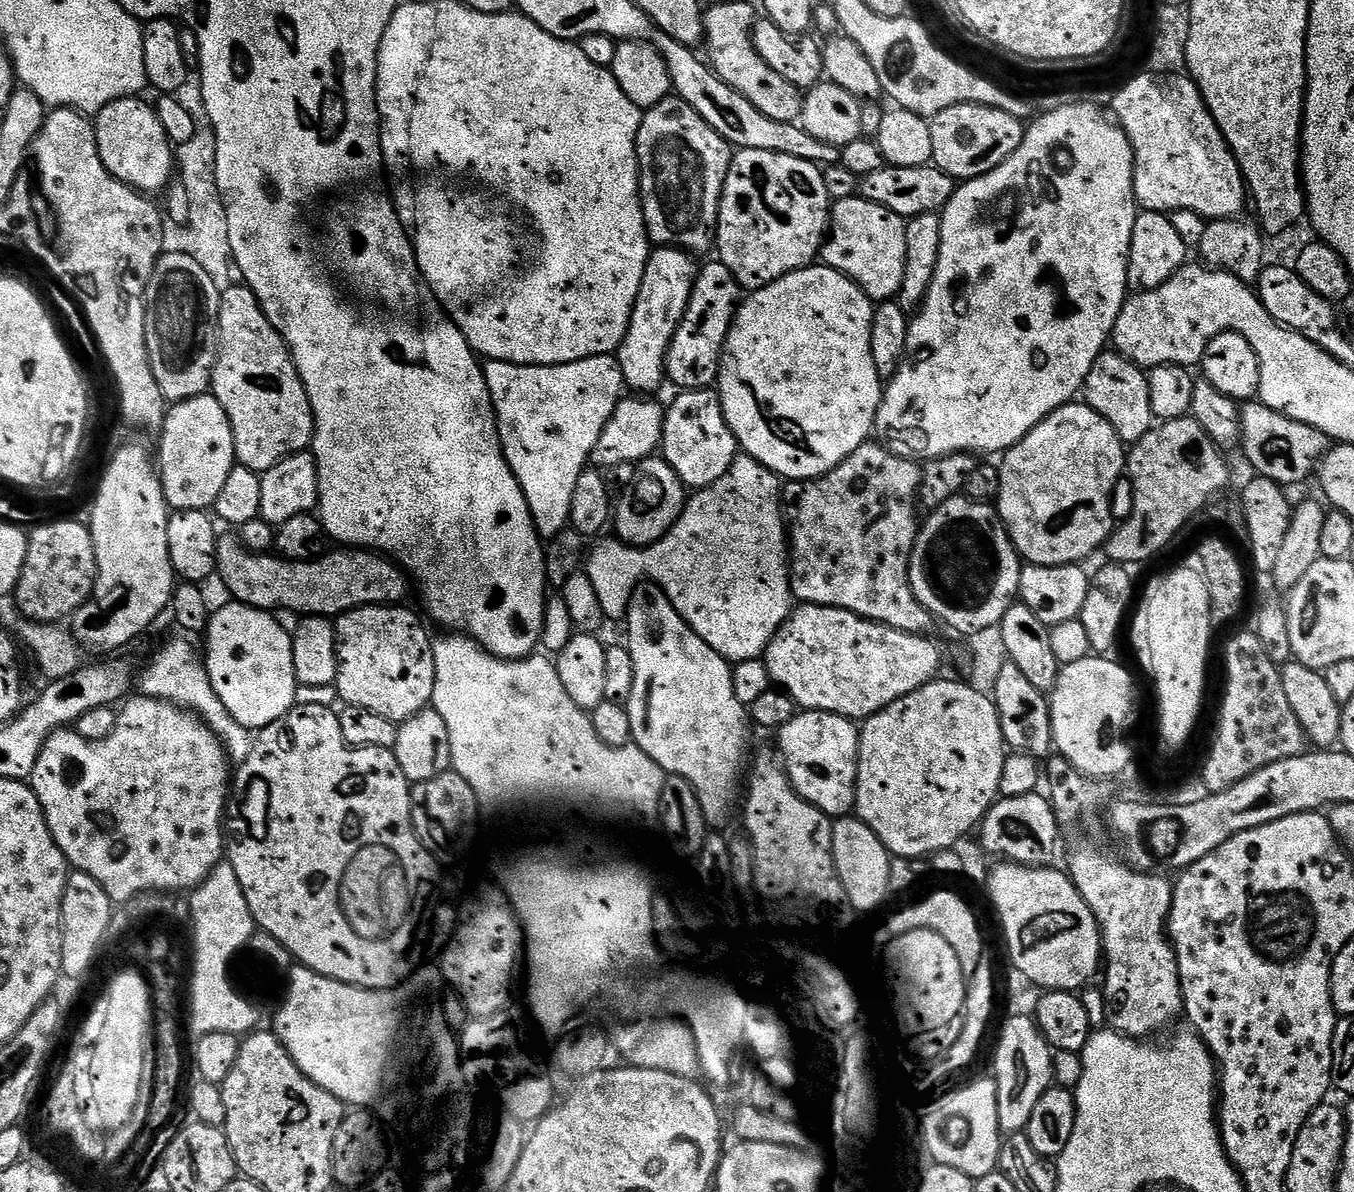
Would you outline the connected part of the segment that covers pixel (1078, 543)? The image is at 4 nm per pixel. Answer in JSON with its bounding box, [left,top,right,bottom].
[998,402,1126,566]

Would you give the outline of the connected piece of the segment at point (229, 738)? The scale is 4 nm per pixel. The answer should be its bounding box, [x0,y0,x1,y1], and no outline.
[139,640,249,750]

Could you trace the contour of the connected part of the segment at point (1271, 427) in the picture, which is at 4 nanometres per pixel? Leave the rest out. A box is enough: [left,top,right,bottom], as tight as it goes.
[1240,402,1330,485]

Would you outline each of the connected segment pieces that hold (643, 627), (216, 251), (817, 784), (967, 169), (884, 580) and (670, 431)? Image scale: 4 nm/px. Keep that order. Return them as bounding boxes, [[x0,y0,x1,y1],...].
[[626,578,753,818],[174,71,234,289],[778,710,860,818],[931,104,1025,182],[786,442,934,634],[662,388,738,489]]

